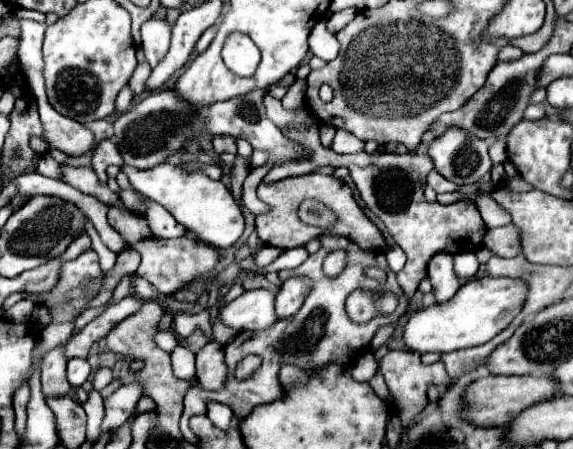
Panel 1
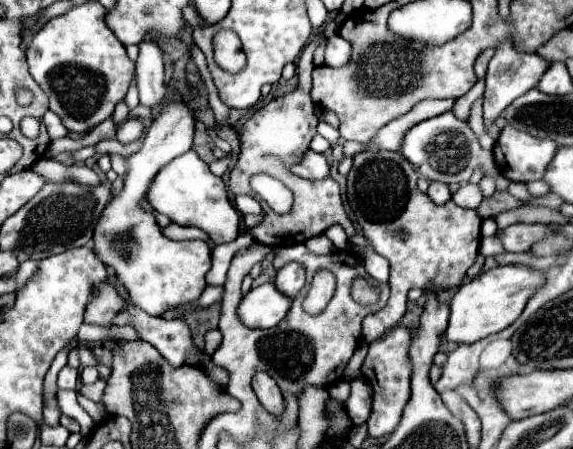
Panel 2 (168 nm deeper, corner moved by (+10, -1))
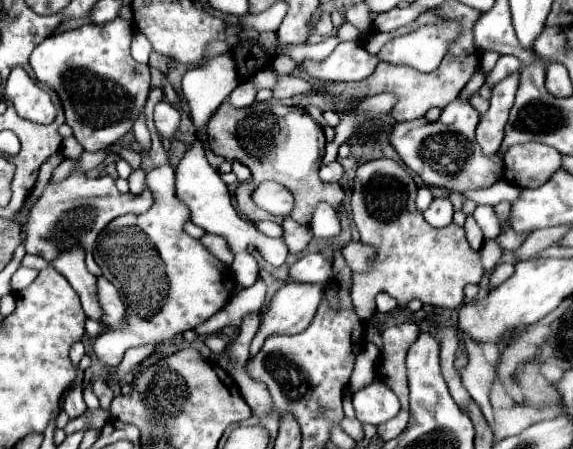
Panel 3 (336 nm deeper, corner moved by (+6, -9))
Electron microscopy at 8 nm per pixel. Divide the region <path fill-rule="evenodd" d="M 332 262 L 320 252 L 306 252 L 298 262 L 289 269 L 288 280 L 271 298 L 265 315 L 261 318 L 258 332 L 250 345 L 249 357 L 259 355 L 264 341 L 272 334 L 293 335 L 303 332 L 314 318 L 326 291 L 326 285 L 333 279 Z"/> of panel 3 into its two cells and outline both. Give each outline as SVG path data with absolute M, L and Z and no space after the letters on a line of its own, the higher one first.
M306 252L289 269L287 281L327 285L333 279L332 262L320 252Z
M286 281L276 294L271 298L269 307L265 315L261 318L261 324L258 332L250 345L249 357L253 358L259 355L264 341L272 334L293 335L303 332L314 318L319 304L326 291L326 286L321 284L305 284L303 282Z

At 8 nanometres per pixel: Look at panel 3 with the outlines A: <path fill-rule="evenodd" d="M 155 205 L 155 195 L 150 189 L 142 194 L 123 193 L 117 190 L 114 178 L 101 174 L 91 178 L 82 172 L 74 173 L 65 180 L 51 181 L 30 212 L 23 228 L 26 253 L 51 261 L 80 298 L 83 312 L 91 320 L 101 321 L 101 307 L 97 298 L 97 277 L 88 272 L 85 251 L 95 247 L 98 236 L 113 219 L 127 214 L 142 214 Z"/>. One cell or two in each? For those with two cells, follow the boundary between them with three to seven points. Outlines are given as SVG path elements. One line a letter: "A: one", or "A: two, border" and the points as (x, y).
A: two, border (85, 250), (79, 244), (74, 244), (59, 253), (51, 261)

